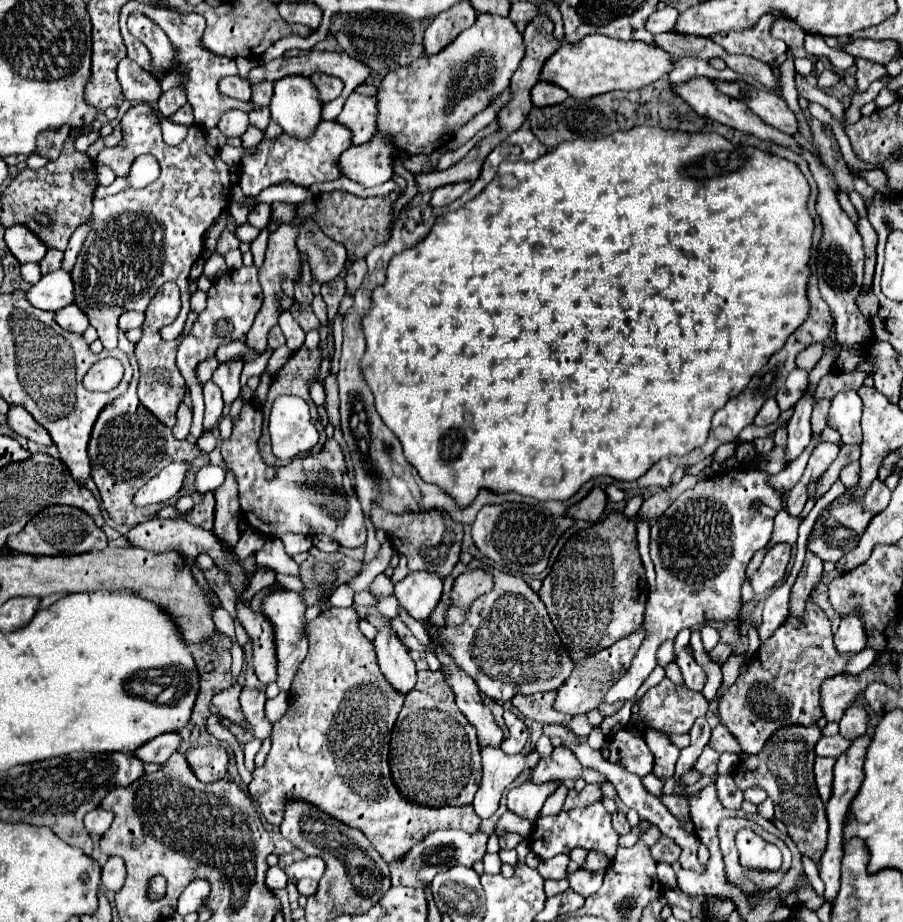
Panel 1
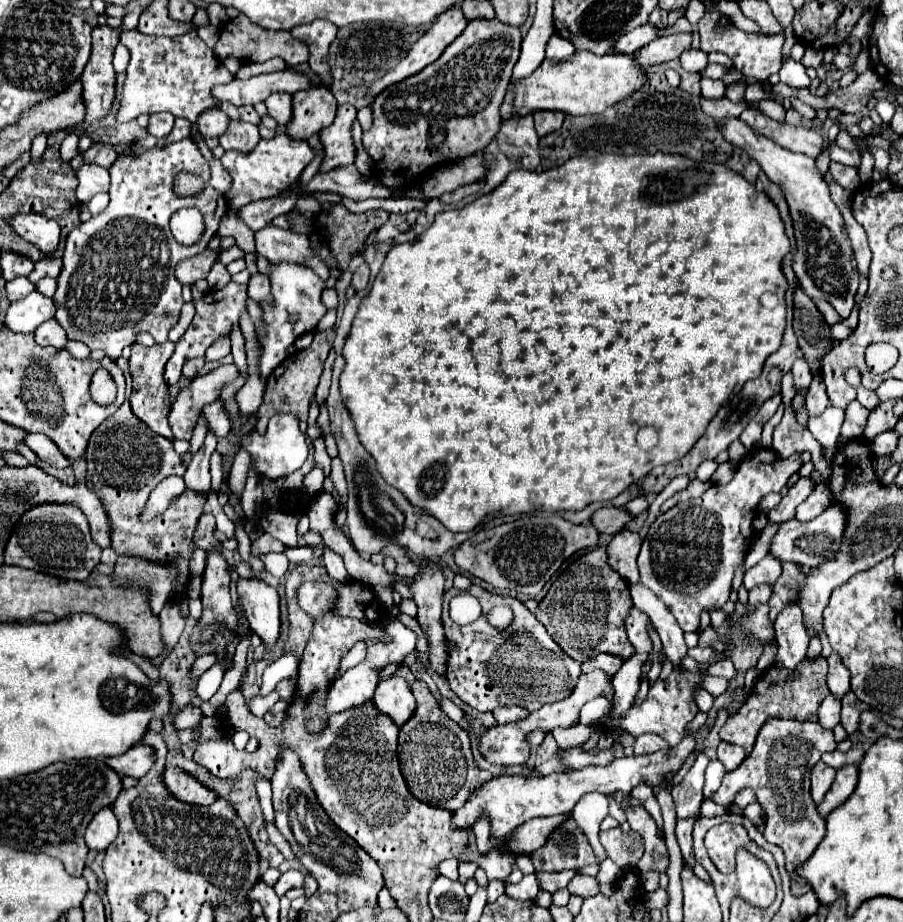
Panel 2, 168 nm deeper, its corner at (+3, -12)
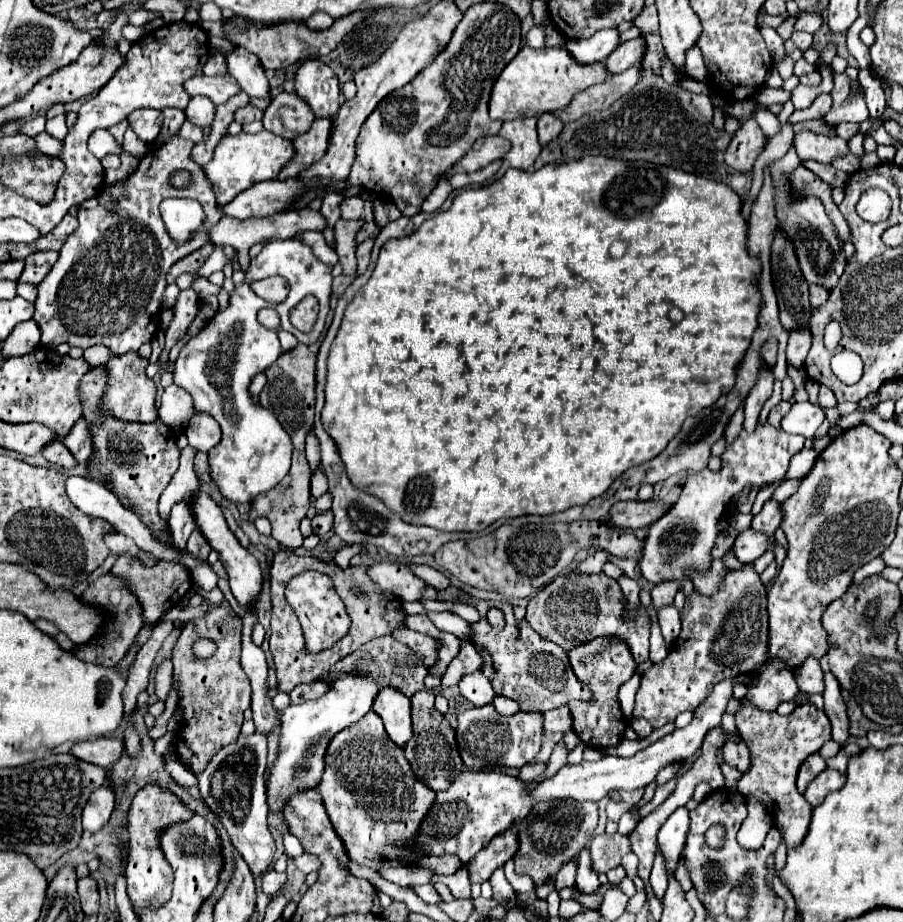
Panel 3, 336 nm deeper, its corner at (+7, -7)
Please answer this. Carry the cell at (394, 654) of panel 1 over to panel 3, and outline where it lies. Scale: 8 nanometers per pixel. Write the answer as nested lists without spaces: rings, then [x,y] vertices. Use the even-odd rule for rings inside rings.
[[[382,687],[374,699],[372,709],[382,717],[390,739],[404,747],[404,743],[412,737],[410,699],[394,687]]]

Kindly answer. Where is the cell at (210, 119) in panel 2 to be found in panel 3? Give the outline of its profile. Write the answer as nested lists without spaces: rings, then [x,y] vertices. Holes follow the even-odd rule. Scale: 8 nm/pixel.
[[[192,97],[184,113],[190,123],[194,123],[198,127],[208,127],[214,121],[216,105],[210,103],[210,99],[206,99],[206,97]]]

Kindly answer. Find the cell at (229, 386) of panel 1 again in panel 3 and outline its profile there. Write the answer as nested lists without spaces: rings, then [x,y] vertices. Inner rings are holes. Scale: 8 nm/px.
[[[196,413],[190,419],[184,433],[188,437],[188,443],[202,453],[208,453],[214,445],[220,443],[220,437],[222,437],[216,419],[212,419],[210,415],[204,415],[204,413]]]

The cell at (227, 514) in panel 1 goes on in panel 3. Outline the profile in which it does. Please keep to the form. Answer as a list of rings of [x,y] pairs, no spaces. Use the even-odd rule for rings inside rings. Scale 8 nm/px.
[[[204,599],[208,607],[204,617],[196,617],[184,623],[182,633],[174,645],[174,679],[182,687],[180,705],[184,707],[184,721],[178,733],[178,755],[188,771],[196,773],[206,767],[210,757],[220,751],[226,743],[234,743],[240,733],[242,713],[250,707],[250,681],[240,665],[242,647],[242,619],[224,599],[222,603],[212,603]],[[198,637],[210,637],[216,641],[216,653],[210,659],[198,659],[192,653],[192,643]]]

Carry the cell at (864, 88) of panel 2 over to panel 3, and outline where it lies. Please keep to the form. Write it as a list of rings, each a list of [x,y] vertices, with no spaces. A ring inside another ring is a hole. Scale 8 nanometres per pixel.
[[[822,93],[816,97],[816,101],[808,107],[808,109],[802,109],[802,111],[794,111],[790,115],[788,121],[806,121],[806,119],[820,119],[824,117],[832,107],[832,99],[828,93]]]

